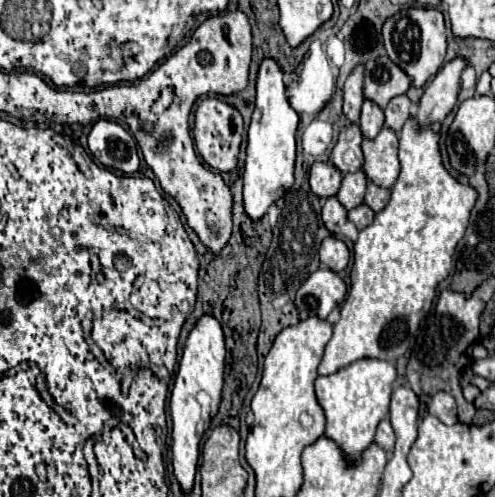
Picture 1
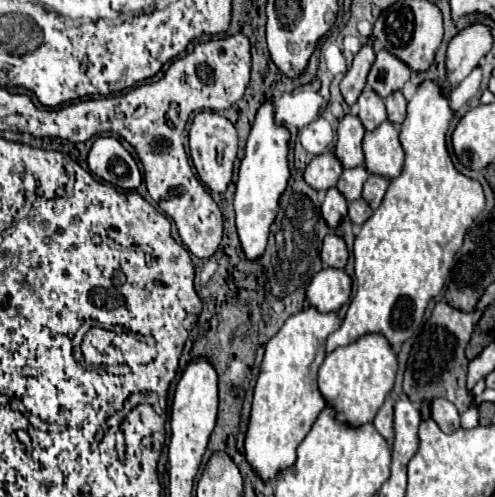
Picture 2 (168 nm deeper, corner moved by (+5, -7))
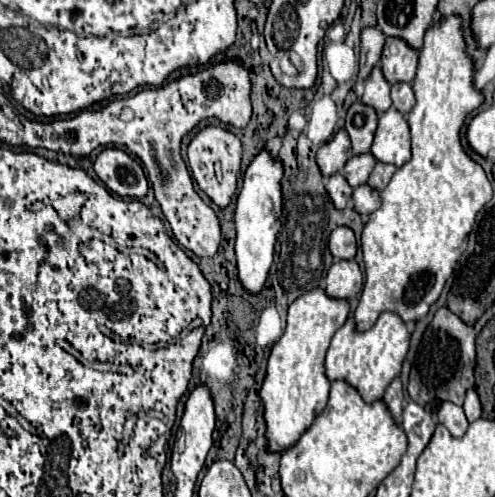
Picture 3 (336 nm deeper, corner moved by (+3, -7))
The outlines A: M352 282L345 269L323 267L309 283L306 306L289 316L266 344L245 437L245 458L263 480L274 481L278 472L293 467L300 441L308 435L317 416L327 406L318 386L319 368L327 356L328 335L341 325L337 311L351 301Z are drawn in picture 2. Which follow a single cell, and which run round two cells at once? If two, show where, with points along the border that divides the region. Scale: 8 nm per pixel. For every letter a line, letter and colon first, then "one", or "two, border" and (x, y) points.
A: two, border (306, 304), (308, 303), (323, 312), (336, 311)

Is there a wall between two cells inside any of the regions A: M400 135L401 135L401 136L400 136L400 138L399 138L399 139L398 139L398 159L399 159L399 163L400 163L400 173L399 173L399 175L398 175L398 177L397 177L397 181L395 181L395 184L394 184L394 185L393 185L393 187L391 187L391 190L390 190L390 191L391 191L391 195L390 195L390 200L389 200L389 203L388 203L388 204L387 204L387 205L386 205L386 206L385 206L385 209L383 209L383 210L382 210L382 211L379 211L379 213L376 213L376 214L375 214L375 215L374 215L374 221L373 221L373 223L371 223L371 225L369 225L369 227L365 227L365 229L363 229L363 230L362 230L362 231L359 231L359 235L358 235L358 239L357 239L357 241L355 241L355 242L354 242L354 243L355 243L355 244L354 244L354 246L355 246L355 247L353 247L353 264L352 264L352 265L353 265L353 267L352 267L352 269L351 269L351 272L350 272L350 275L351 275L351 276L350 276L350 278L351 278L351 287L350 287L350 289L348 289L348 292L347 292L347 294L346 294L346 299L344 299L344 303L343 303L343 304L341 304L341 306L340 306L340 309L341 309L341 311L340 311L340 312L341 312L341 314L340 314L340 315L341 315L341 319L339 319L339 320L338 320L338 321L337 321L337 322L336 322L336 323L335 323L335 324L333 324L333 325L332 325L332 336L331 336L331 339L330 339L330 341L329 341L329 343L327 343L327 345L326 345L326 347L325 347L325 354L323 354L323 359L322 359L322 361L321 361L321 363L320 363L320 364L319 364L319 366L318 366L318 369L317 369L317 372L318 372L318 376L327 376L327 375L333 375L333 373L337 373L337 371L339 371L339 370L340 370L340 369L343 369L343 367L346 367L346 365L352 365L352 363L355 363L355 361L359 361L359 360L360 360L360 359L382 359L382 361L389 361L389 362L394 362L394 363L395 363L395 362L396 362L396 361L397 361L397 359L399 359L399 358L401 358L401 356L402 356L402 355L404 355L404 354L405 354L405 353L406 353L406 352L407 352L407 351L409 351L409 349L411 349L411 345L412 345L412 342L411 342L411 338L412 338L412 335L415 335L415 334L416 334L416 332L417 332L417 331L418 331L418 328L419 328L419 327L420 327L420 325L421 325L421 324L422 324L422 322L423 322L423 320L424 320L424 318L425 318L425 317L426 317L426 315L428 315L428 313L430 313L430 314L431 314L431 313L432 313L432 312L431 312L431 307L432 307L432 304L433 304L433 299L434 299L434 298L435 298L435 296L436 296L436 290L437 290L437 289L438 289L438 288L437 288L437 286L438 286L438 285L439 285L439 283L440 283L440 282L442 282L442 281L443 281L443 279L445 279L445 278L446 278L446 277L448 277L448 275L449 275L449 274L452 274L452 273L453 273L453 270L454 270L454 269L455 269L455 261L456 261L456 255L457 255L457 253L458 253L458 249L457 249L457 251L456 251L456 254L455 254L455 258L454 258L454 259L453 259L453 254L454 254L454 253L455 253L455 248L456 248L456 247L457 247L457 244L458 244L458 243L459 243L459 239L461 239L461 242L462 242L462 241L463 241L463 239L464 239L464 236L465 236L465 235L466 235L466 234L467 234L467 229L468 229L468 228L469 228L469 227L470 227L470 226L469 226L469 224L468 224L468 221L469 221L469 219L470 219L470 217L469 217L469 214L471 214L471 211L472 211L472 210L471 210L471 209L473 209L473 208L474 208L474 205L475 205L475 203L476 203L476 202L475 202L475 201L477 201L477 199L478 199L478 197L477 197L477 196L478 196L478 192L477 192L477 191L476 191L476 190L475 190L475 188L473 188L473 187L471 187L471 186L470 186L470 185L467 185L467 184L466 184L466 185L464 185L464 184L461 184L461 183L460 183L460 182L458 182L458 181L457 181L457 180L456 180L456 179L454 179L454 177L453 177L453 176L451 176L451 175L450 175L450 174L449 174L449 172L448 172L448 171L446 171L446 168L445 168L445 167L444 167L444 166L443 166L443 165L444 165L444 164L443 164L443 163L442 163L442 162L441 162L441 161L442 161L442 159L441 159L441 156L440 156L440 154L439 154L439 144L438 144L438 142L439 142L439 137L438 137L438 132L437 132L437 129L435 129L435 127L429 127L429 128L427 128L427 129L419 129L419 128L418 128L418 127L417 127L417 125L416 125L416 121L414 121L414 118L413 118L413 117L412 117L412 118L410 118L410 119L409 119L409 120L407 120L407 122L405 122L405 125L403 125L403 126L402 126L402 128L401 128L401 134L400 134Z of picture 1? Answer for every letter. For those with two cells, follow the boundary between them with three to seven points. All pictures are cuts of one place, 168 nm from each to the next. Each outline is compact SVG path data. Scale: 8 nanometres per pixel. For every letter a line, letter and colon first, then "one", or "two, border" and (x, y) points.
A: one

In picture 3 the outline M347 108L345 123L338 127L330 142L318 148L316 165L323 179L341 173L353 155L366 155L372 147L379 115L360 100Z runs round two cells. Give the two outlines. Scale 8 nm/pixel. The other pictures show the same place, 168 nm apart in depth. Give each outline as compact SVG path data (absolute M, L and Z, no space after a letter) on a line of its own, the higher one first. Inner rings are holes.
M360 100L349 107L342 129L350 137L353 155L366 155L372 147L379 115L374 108L366 106Z
M338 127L330 142L318 148L315 164L320 168L325 180L334 174L341 173L342 168L352 156L350 137L342 127Z

